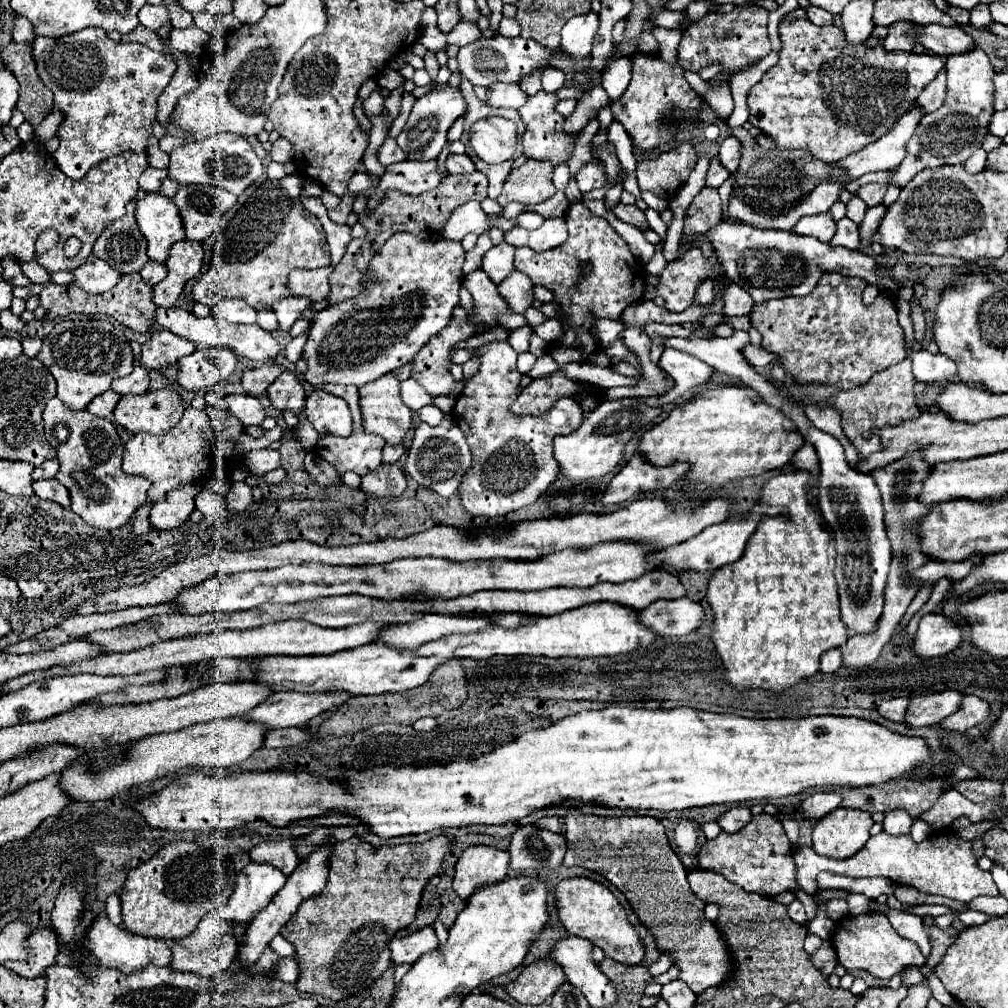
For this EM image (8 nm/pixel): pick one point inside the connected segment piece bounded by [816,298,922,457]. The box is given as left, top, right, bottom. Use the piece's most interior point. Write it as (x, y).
(888, 397)

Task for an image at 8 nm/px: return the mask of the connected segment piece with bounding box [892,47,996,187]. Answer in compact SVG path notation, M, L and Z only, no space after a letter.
M976 47L974 51L962 55L950 55L946 59L948 71L948 93L944 105L928 113L926 119L918 125L914 139L910 139L906 159L896 167L892 183L904 187L916 173L926 167L940 167L940 165L958 165L964 163L976 149L982 147L982 141L990 133L990 121L994 115L994 67L988 55Z

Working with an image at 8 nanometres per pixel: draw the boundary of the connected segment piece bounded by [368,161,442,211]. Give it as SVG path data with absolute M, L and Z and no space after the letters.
M400 161L386 167L386 173L380 177L380 183L372 191L368 199L368 211L374 211L382 199L384 193L396 189L400 193L408 195L420 195L422 191L430 191L440 183L440 173L434 163L414 163L414 161Z

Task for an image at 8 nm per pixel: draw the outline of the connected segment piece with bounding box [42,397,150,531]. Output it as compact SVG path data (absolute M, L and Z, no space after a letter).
M58 397L46 403L42 419L46 441L52 449L56 449L56 459L60 461L56 479L70 491L72 497L70 509L96 529L112 531L124 527L132 519L134 511L148 501L146 489L150 483L122 471L124 445L116 433L116 427L110 421L88 413L86 409L66 409Z

